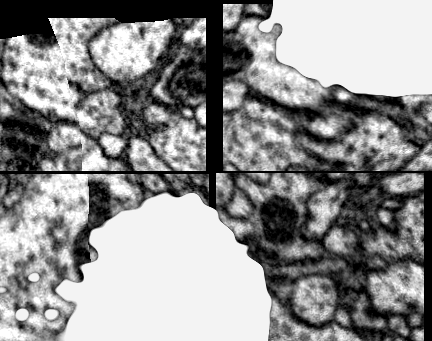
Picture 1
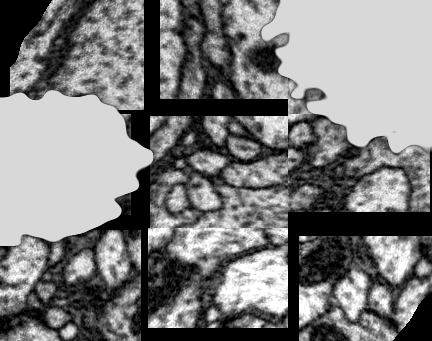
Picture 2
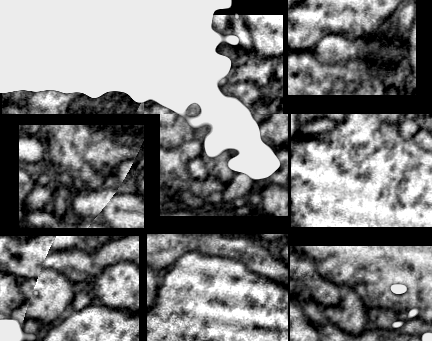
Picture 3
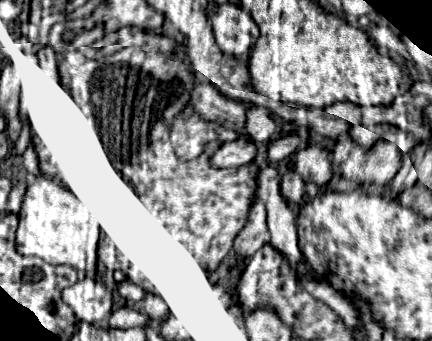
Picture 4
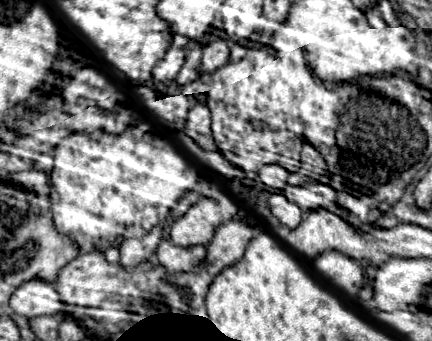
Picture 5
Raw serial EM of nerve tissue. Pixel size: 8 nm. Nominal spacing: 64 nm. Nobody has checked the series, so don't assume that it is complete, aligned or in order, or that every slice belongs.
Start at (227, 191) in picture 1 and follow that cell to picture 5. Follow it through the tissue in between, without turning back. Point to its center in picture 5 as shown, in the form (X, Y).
(274, 176)

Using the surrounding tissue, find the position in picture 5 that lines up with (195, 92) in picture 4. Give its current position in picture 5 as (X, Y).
(338, 192)

